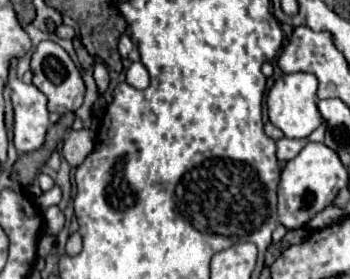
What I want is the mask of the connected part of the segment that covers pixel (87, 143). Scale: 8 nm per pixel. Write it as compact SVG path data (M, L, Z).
M80 129L80 131L70 131L68 139L64 141L64 159L72 165L78 167L86 159L86 155L94 149L94 135L90 129Z

